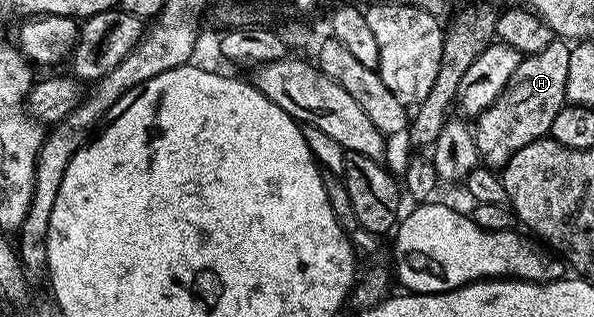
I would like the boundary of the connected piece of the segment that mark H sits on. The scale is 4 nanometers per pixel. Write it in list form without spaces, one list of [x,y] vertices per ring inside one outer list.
[[[566,41],[550,42],[536,54],[528,54],[520,61],[509,80],[503,97],[498,98],[473,126],[479,157],[488,167],[502,168],[525,144],[544,137],[553,124],[553,116],[561,112],[567,102],[569,54],[572,47]]]

